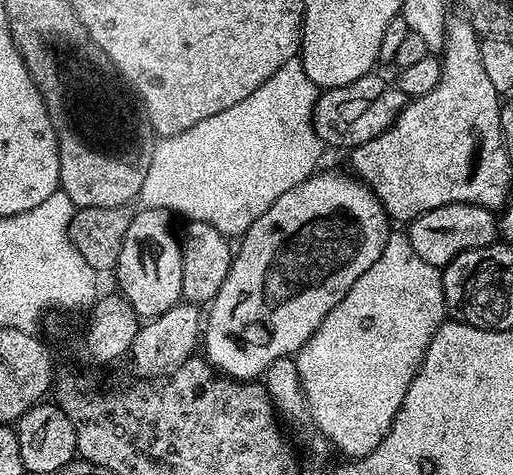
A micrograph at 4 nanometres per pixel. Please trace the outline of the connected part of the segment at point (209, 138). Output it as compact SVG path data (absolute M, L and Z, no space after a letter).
M299 59L282 65L250 98L242 98L230 110L222 110L222 114L214 114L210 118L202 118L190 130L182 130L182 134L165 136L157 139L153 146L153 157L150 168L143 179L138 197L145 208L164 208L173 214L181 212L185 221L197 220L213 224L223 236L239 238L286 190L302 182L317 171L322 145L320 136L312 125L314 106L318 99L318 89L310 78L306 78L306 70Z

